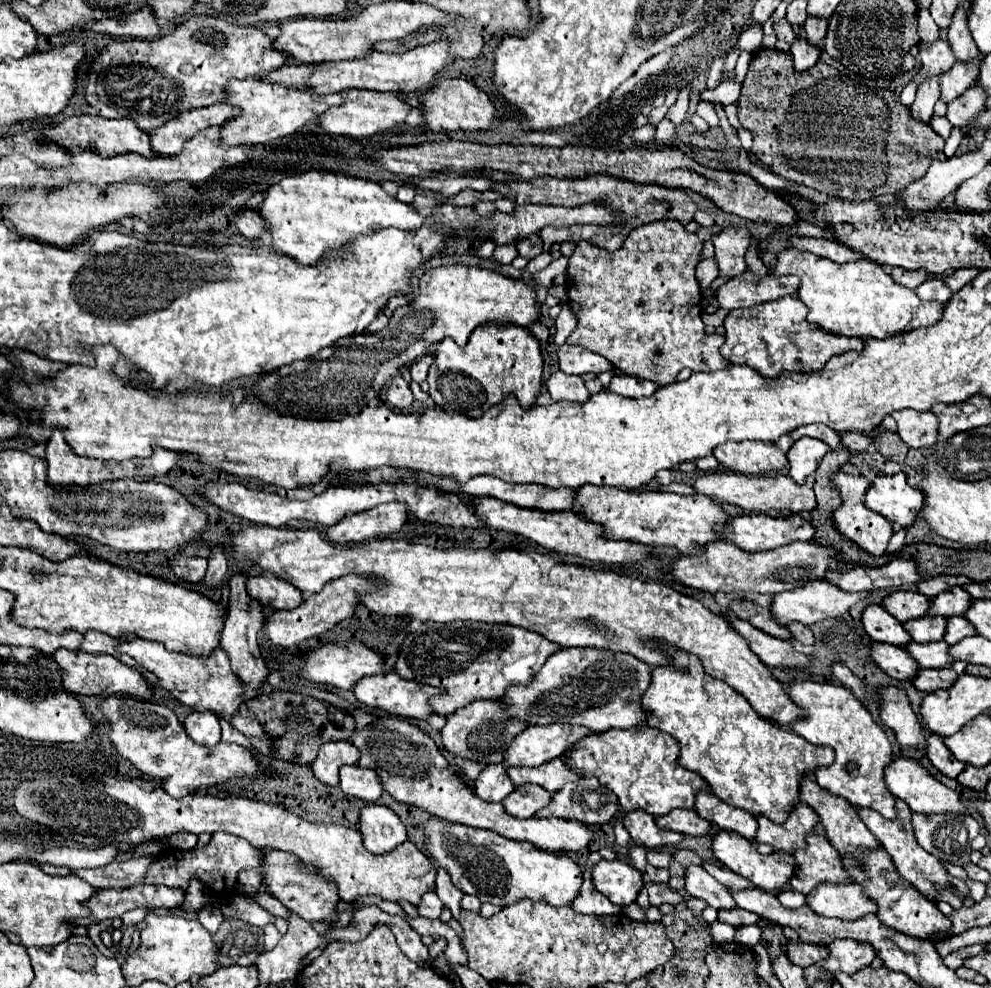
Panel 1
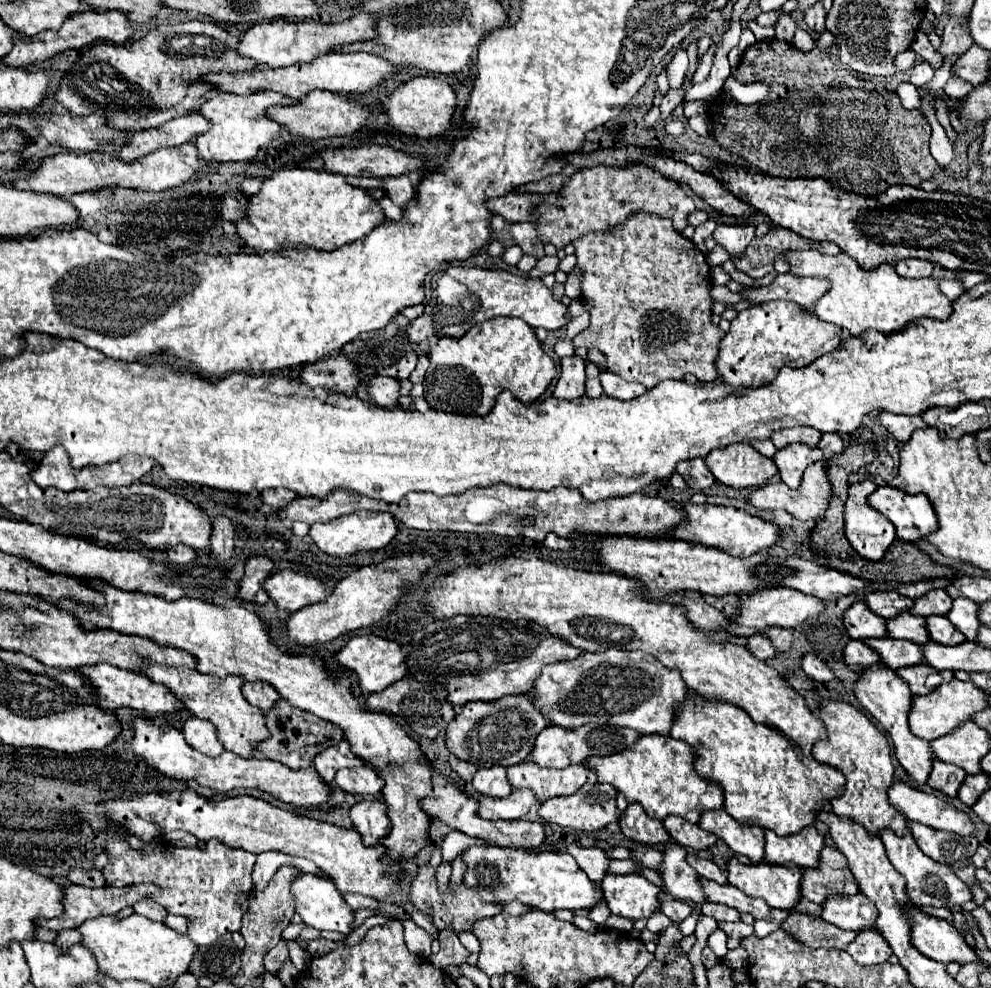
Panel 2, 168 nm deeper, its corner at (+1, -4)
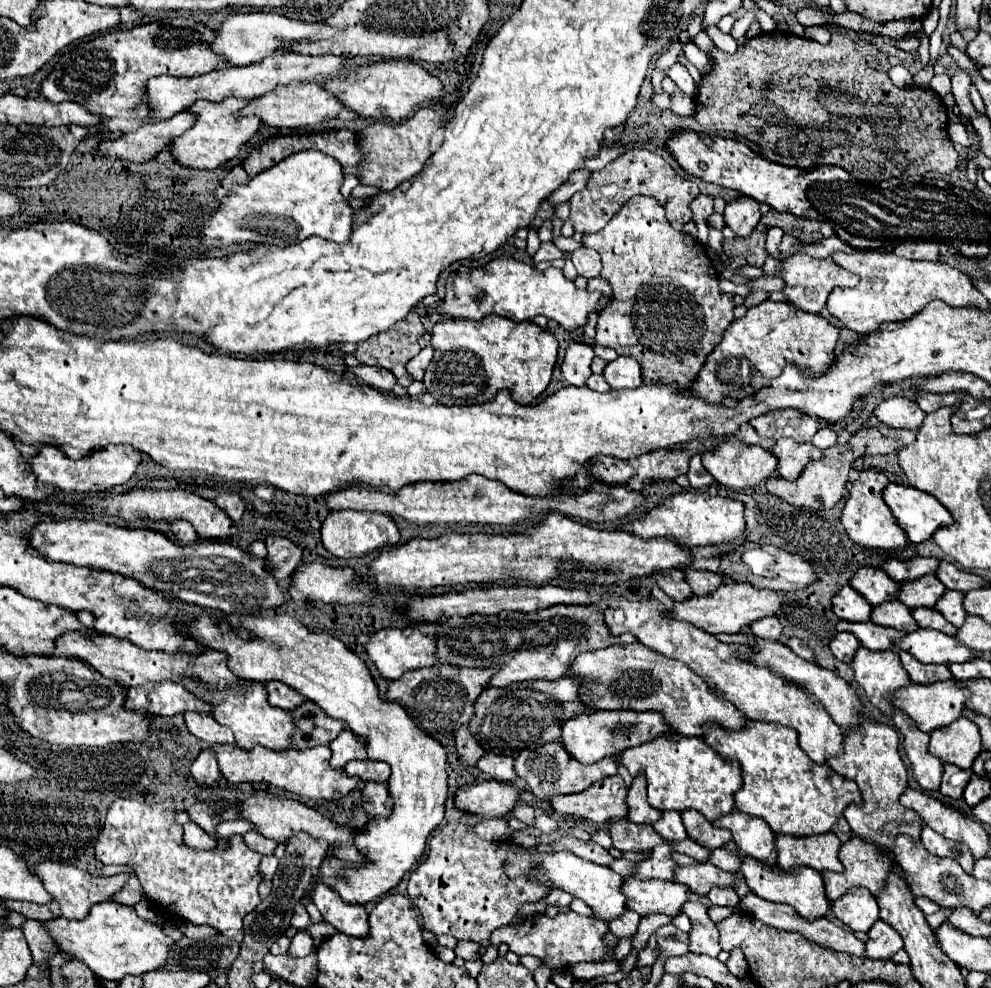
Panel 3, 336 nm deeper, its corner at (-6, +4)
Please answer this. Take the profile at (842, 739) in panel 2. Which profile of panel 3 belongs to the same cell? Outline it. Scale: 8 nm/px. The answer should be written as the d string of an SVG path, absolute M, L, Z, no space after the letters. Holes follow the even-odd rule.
M861 717L861 723L857 725L857 731L855 727L849 729L845 733L845 739L843 739L843 753L841 755L829 755L827 757L827 765L833 767L835 771L839 771L839 775L845 775L849 779L853 779L857 785L859 785L859 791L861 791L861 797L863 801L861 803L851 803L847 809L845 809L845 819L853 831L853 835L861 837L863 841L869 841L869 843L875 843L875 845L881 845L881 847L893 847L895 843L895 837L897 835L909 835L913 841L919 839L919 833L921 833L921 819L915 819L915 821L905 821L905 807L901 807L899 803L899 795L907 789L907 769L901 761L901 755L899 755L899 735L893 727L885 725L885 723L879 723L875 721L873 717Z

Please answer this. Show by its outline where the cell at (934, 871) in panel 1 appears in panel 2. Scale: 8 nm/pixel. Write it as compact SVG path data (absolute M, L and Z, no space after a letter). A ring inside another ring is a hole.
M886 829L884 833L880 833L880 839L882 839L884 847L886 847L886 853L888 853L890 863L906 879L906 893L908 893L910 901L916 907L932 905L932 907L948 907L950 909L952 905L964 905L966 901L972 901L970 889L948 867L944 867L942 863L936 863L930 857L926 857L918 849L918 845L912 839L912 833L910 831L904 837L898 837L894 831Z

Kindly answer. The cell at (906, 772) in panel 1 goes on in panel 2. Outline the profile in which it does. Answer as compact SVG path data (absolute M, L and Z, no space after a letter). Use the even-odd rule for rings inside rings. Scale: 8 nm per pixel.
M896 781L890 787L888 797L890 805L906 815L910 821L956 835L974 835L974 823L968 819L968 815L954 809L938 795L912 789L906 783Z

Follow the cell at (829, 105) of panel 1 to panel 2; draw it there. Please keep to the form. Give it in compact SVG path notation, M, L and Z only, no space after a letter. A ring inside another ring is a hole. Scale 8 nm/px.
M766 39L766 41L756 41L754 45L750 45L742 59L740 59L740 65L732 71L732 77L740 83L754 83L754 81L760 81L760 83L768 83L772 87L772 93L760 101L760 103L754 103L754 105L740 105L736 101L732 101L726 93L720 93L706 109L706 115L712 115L712 137L720 143L720 147L724 147L726 151L734 153L734 155L740 155L744 157L750 165L756 165L762 173L768 173L772 177L822 177L826 181L830 181L834 187L840 187L844 191L852 191L852 193L862 193L862 195L868 195L868 197L874 197L882 191L886 191L890 185L912 185L912 187L918 187L920 181L924 179L932 179L934 177L934 171L940 169L940 165L934 161L934 157L930 155L930 149L928 149L928 141L930 141L930 125L928 121L924 119L922 111L920 109L904 109L900 105L900 99L896 95L896 85L898 81L892 77L892 79L860 79L860 75L848 71L846 67L840 65L840 59L838 59L838 53L836 55L828 55L828 53L818 53L818 49L812 49L808 53L796 49L792 43L782 43L778 39ZM736 135L742 135L742 141L736 141Z

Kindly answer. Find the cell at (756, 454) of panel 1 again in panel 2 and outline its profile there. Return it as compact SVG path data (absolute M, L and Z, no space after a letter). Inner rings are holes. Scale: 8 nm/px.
M748 443L714 449L704 461L718 483L734 489L762 487L778 473L774 461L760 455Z

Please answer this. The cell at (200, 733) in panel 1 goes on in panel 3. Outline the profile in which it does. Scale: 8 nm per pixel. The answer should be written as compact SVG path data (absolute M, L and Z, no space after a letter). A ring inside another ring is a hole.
M189 711L185 713L185 723L187 723L187 729L201 741L205 741L207 745L213 745L213 743L235 743L235 737L233 733L219 725L211 715L205 715L205 713L195 713L195 711Z

